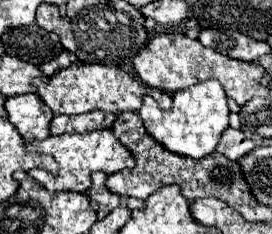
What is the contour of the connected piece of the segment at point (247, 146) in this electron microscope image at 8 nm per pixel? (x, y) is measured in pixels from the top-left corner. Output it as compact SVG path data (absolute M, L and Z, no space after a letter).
M226 128L220 136L220 144L216 146L216 152L220 152L222 156L226 156L230 160L238 160L240 156L244 156L244 152L250 152L252 148L256 148L256 146L252 144L252 140L248 140L244 136L242 130Z

